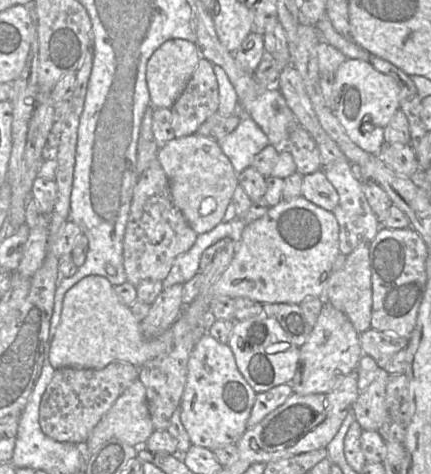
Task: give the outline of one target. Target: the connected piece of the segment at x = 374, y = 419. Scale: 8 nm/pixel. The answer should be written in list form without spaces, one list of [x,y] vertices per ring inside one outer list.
[[[379,369],[374,381],[363,391],[353,405],[356,420],[363,430],[377,431],[385,416],[386,385],[389,373]]]

